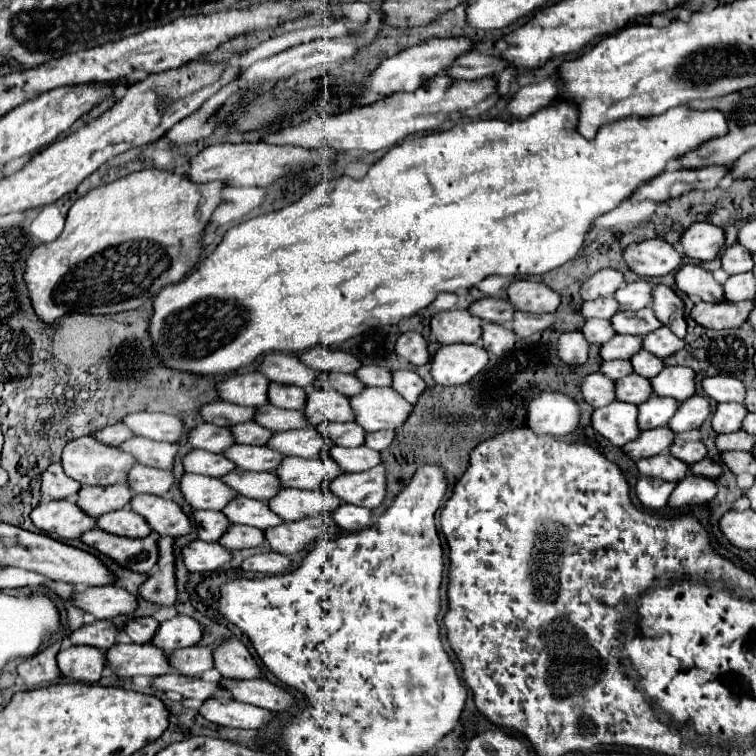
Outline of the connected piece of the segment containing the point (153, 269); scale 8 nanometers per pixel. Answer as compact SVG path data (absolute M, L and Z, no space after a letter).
M144 169L138 173L130 173L122 179L116 179L114 183L102 185L92 189L88 195L80 197L68 211L66 215L66 227L60 233L58 239L50 241L50 243L42 243L38 245L26 259L26 273L24 273L24 283L28 285L28 293L30 293L30 301L32 307L36 309L36 317L40 317L44 323L54 325L56 321L60 321L60 317L68 315L68 313L92 313L92 315L106 315L106 313L120 313L120 311L128 311L128 309L138 309L142 307L148 299L152 299L162 287L180 281L200 259L200 235L204 231L204 225L208 223L212 211L222 203L220 191L224 189L224 183L192 183L190 179L186 179L184 175L174 175L174 173L166 173L166 171L158 171L158 169Z

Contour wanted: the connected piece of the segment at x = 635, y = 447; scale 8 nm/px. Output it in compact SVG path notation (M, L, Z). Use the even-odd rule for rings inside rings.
M658 427L658 429L642 431L636 441L626 443L622 449L624 449L624 453L628 453L628 455L634 457L634 459L652 457L652 455L666 453L666 451L670 449L674 437L676 437L676 433L672 433L672 429L668 429L668 427Z

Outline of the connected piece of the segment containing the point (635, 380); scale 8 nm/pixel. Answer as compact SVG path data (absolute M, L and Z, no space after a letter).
M632 373L616 381L616 397L618 401L640 405L652 397L652 383L650 379Z

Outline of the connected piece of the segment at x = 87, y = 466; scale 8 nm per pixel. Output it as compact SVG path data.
M80 437L70 441L64 447L62 453L62 467L66 471L68 477L76 479L82 485L114 485L114 483L124 483L128 479L128 469L132 469L132 465L136 465L138 461L130 455L124 453L118 447L108 447L102 441L96 441L94 437Z

